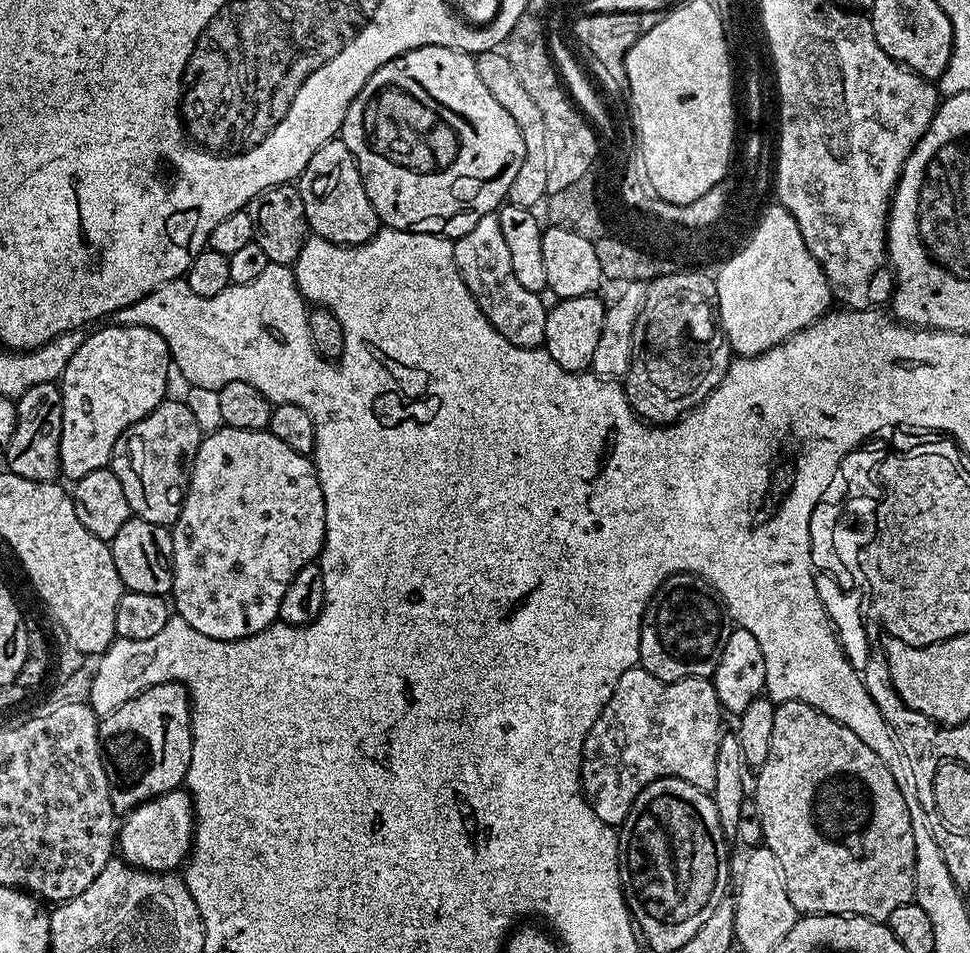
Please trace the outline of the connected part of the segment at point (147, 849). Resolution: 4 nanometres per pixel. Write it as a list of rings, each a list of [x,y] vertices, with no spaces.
[[[184,790],[167,792],[152,797],[123,817],[118,828],[118,852],[134,868],[172,872],[187,861],[192,850],[193,831],[192,797]]]

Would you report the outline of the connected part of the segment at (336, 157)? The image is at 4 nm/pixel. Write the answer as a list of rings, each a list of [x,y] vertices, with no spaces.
[[[339,138],[328,140],[306,162],[306,170],[298,177],[298,187],[302,206],[306,206],[306,222],[308,223],[311,235],[321,240],[329,240],[335,244],[347,244],[349,246],[359,246],[379,232],[382,225],[370,198],[366,194],[366,186],[360,177],[360,171],[356,165],[356,160],[350,154],[350,150],[344,141]]]

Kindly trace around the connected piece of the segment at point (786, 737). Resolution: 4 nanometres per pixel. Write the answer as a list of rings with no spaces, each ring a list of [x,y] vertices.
[[[787,700],[776,704],[775,707],[773,733],[770,734],[770,754],[766,754],[766,762],[755,773],[754,799],[764,831],[763,843],[770,850],[774,850],[774,858],[782,862],[782,874],[786,882],[786,894],[790,894],[790,902],[794,902],[797,913],[810,916],[864,916],[867,920],[888,921],[893,910],[898,910],[898,906],[903,904],[913,903],[916,894],[914,826],[910,822],[906,798],[902,798],[902,790],[898,790],[894,774],[890,774],[886,762],[882,762],[882,758],[878,758],[878,754],[874,754],[874,750],[870,750],[870,746],[866,746],[866,742],[862,742],[862,738],[858,738],[854,730],[822,714],[822,710],[797,700]]]

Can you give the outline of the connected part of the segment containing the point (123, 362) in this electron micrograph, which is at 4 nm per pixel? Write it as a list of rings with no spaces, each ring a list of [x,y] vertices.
[[[109,324],[109,328],[97,327],[92,330],[97,332],[85,335],[58,381],[62,398],[60,470],[68,482],[109,467],[114,442],[169,395],[168,368],[170,372],[173,362],[166,338],[146,326]]]

